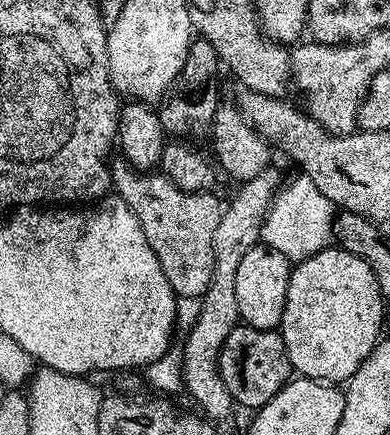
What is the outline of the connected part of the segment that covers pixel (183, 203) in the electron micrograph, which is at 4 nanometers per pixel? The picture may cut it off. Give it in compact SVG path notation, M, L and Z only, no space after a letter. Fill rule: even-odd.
M124 161L112 164L111 187L123 201L127 201L131 213L137 215L151 249L155 249L155 257L159 257L159 265L163 267L163 273L171 285L173 294L183 298L201 298L207 285L211 285L215 229L219 226L219 217L223 210L223 203L216 199L216 194L213 191L184 191L166 175L142 173Z

